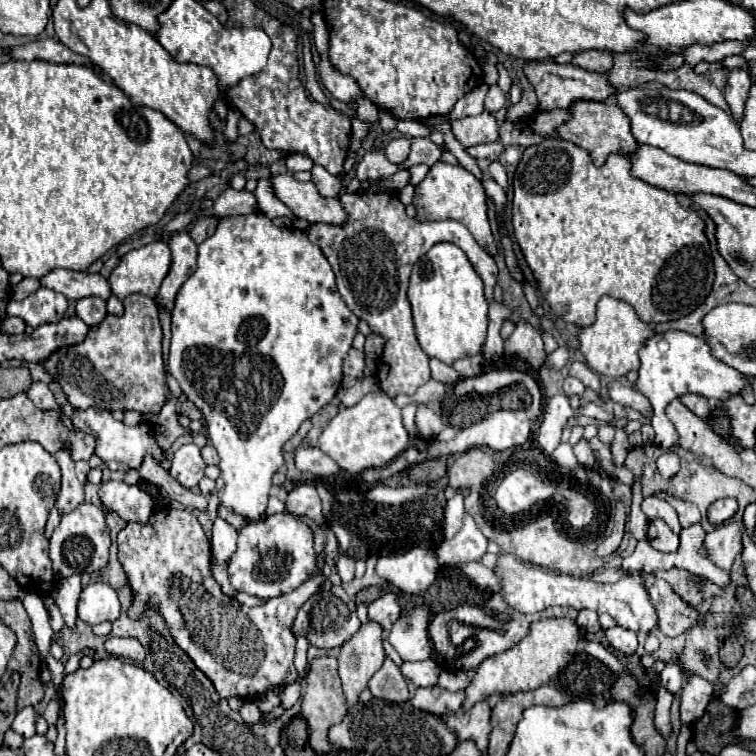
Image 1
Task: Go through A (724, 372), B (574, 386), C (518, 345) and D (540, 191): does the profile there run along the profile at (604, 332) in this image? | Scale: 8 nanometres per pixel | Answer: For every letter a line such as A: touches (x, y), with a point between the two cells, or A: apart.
A: touches (641, 348)
B: apart
C: apart
D: touches (620, 300)

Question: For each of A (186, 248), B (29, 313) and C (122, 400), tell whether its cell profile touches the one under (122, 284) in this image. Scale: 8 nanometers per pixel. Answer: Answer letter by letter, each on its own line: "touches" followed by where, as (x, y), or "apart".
A: touches (168, 269)
B: apart
C: touches (139, 293)

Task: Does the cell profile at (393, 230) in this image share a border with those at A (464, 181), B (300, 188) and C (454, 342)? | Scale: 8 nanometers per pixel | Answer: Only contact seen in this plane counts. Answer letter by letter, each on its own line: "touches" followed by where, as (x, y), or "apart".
A: touches (462, 224)
B: touches (335, 224)
C: touches (476, 274)

